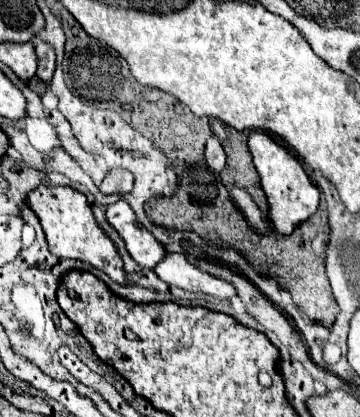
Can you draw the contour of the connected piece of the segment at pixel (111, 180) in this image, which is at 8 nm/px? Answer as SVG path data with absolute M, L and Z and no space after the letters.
M110 170L100 184L102 194L126 194L132 190L134 176L128 170Z

